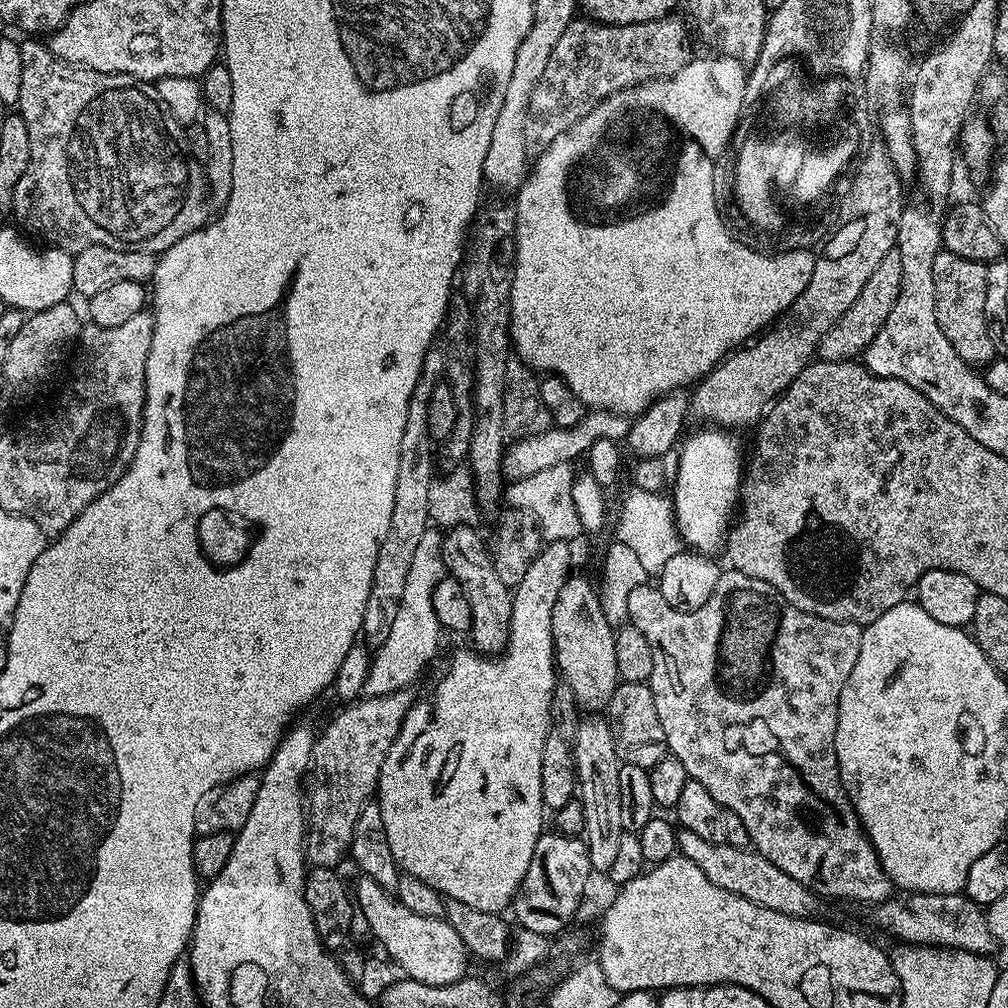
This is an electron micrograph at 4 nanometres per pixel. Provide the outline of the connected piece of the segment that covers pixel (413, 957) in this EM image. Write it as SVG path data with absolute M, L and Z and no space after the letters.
M361 875L360 881L354 884L354 902L358 907L359 915L363 916L368 924L368 932L378 943L384 947L384 952L401 968L403 975L410 980L417 980L426 986L450 986L458 982L469 971L469 953L464 947L462 938L458 938L454 926L441 918L422 918L422 914L414 914L414 910L406 910L402 902L397 900L395 895L389 894L378 882L374 882L369 876Z

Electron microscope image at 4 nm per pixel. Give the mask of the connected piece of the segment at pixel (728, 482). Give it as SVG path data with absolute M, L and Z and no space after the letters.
M716 426L700 429L701 432L694 433L688 441L685 439L679 445L680 465L676 472L674 468L676 489L670 493L670 501L683 543L697 552L716 554L725 543L734 509L740 499L742 456L740 460L740 444L732 437L735 435L731 431Z

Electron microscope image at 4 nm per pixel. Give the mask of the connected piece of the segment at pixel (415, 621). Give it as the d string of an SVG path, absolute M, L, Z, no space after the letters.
M430 530L422 534L418 550L414 550L414 562L410 562L410 574L406 574L406 590L402 590L398 614L394 614L394 626L390 626L390 638L386 638L386 642L379 645L371 657L364 683L365 697L411 689L411 684L423 674L424 667L435 658L440 648L442 629L438 614L434 614L434 586L438 586L444 575L444 542L439 531Z

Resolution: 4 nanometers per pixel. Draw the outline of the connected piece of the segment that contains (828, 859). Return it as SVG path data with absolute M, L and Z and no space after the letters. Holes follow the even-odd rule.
M724 570L720 573L720 581L714 590L714 594L710 594L710 598L706 602L706 606L702 606L698 610L690 610L683 612L674 606L670 606L670 602L666 602L666 598L662 598L659 587L655 583L647 582L634 587L627 601L626 610L628 611L627 619L638 630L642 630L642 634L646 634L646 642L650 642L650 650L654 650L654 670L652 676L646 681L649 688L654 694L654 707L658 710L658 722L662 722L662 730L666 734L666 742L668 743L668 751L671 755L678 758L678 762L682 762L682 766L686 766L686 774L689 780L697 780L702 782L702 786L706 786L706 790L710 790L710 794L714 794L714 798L725 810L738 814L742 818L742 823L746 826L746 831L751 840L751 847L760 855L766 857L770 862L774 862L774 866L778 866L778 870L786 870L786 874L790 874L790 878L798 878L798 882L802 882L802 886L812 889L813 892L821 897L837 896L840 900L858 900L862 904L875 906L881 900L891 900L894 896L894 885L890 877L886 874L886 870L882 870L878 854L874 850L874 846L868 840L868 835L864 832L864 828L860 824L858 814L854 810L854 806L850 802L850 798L844 789L844 781L840 779L840 763L838 762L838 754L836 753L836 731L838 730L838 702L842 694L842 686L846 686L846 678L850 678L850 670L854 670L854 662L858 662L858 654L860 653L860 633L861 625L841 622L839 620L827 620L821 616L815 616L809 612L798 610L790 602L786 602L786 598L782 598L782 594L778 594L778 590L774 590L774 586L770 586L766 582L758 582L758 578L750 578L746 574L735 570ZM712 656L716 656L716 680L712 680Z

